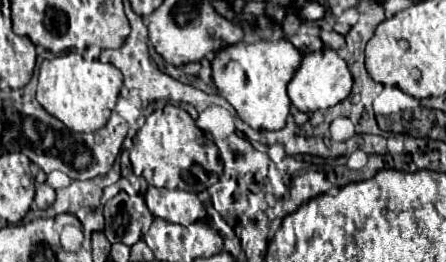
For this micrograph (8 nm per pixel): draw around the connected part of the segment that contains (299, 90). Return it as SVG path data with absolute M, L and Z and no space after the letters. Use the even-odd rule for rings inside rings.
M329 47L315 51L307 57L303 57L299 71L295 73L295 77L291 79L291 83L287 85L287 93L291 103L303 111L303 113L315 113L315 111L325 111L337 103L341 103L343 99L349 97L353 87L353 75L347 67L347 63Z

